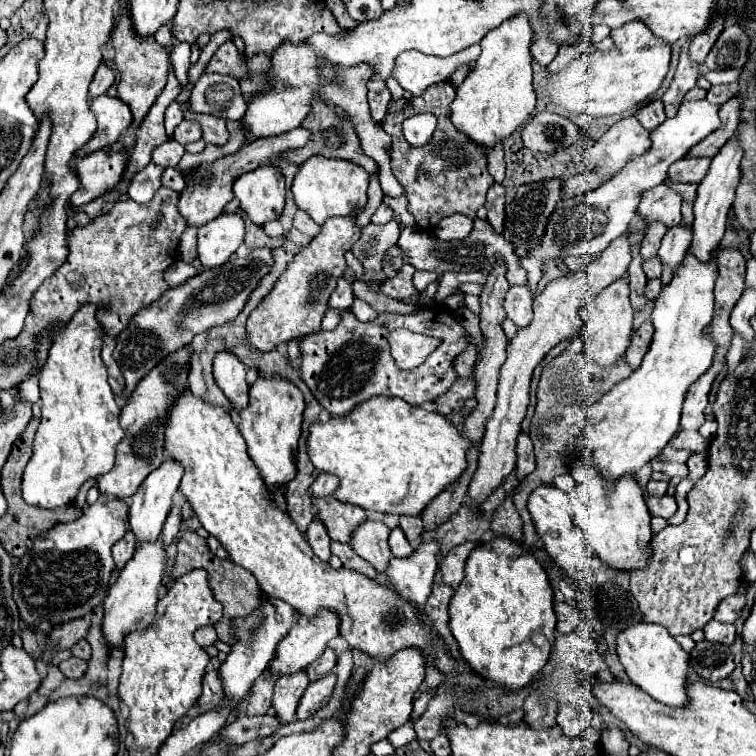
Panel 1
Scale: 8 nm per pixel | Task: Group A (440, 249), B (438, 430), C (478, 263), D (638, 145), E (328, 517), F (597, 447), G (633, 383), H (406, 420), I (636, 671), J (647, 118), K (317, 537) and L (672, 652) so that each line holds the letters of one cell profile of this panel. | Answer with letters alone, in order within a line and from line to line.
A C
B H
D
E
F G
I L
J
K

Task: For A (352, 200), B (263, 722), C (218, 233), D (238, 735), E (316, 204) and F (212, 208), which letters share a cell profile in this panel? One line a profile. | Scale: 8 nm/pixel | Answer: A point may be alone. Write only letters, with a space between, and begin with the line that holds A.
A E
B D
C
F

